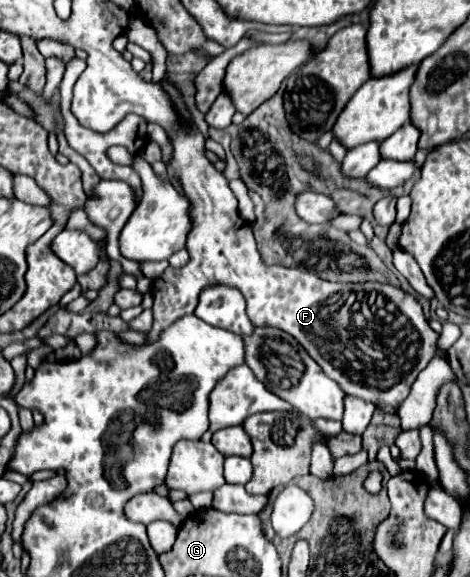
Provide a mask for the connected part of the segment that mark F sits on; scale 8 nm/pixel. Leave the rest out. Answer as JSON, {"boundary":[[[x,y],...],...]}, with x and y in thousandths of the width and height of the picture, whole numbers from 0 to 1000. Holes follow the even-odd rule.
{"boundary":[[[353,132],[340,139],[340,149],[366,166],[383,215],[383,225],[357,232],[366,250],[357,305],[374,308],[404,343],[413,392],[400,406],[404,454],[379,468],[353,464],[323,492],[328,565],[306,596],[328,596],[332,582],[340,582],[366,558],[396,544],[413,544],[421,510],[434,496],[502,496],[523,516],[523,544],[540,565],[579,565],[621,579],[681,631],[689,648],[715,659],[736,683],[796,697],[830,714],[847,711],[868,686],[872,666],[928,614],[932,579],[911,565],[894,523],[834,492],[698,489],[651,468],[596,458],[566,461],[545,430],[536,395],[515,388],[506,347],[489,329],[481,305],[464,298],[434,267],[438,239],[417,225],[383,156],[366,149]],[[711,544],[723,551],[702,555]],[[702,562],[711,562],[711,572]]]}

